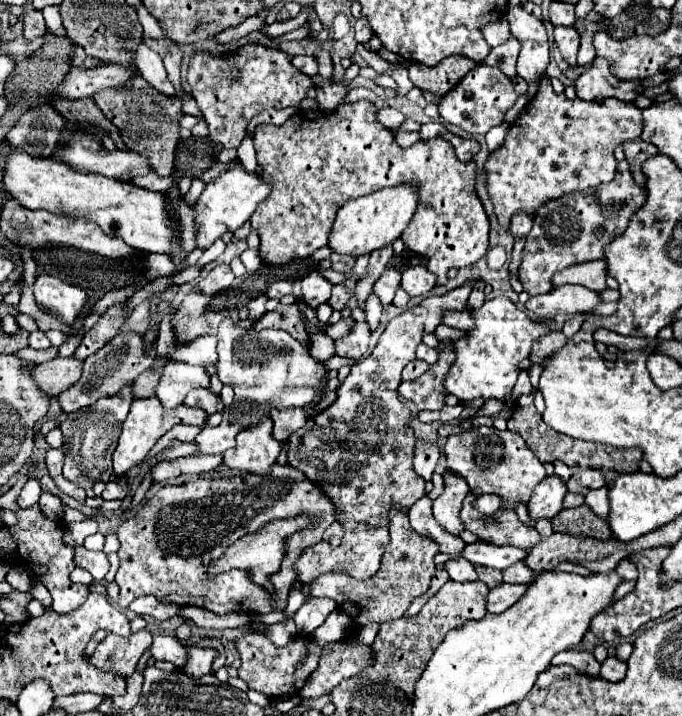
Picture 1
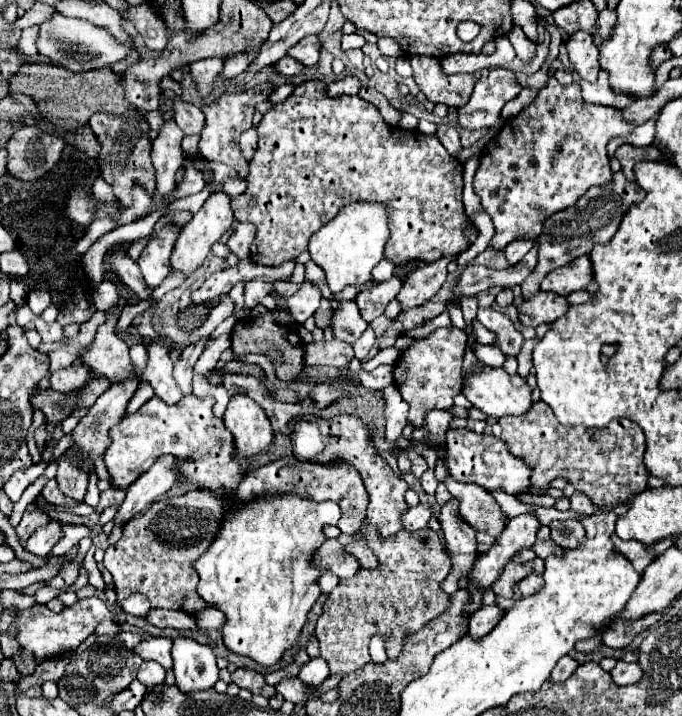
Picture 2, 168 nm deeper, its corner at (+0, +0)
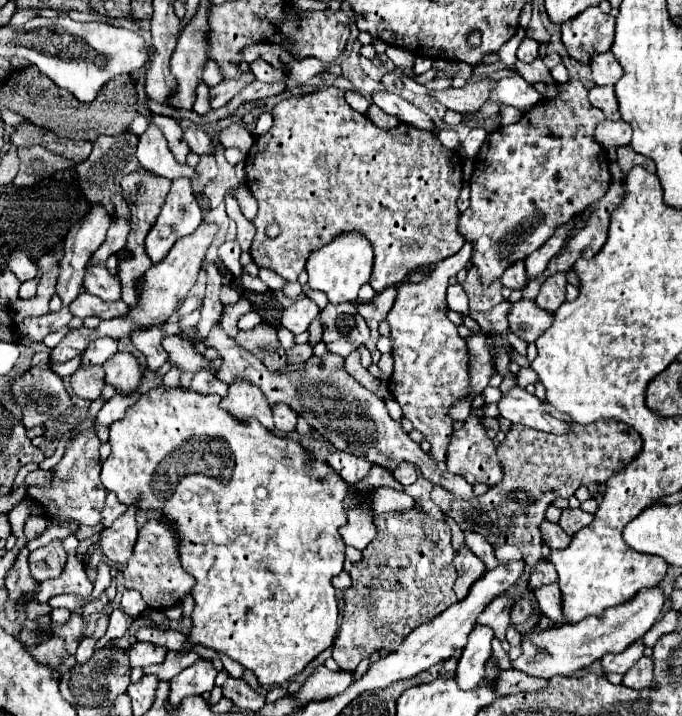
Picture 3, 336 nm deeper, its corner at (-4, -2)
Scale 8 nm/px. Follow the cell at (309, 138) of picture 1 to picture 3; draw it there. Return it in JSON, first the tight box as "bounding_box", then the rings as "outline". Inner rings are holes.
{"bounding_box":[246,86,466,292],"outline":[[[326,86],[326,88],[320,88],[316,92],[296,96],[296,98],[294,96],[286,98],[280,104],[274,106],[272,116],[274,116],[272,128],[260,136],[260,142],[256,138],[256,144],[250,148],[250,152],[246,156],[246,174],[248,174],[248,182],[246,184],[254,192],[254,196],[258,200],[258,206],[260,206],[258,214],[254,218],[256,236],[254,236],[254,242],[252,242],[252,248],[250,248],[252,260],[258,264],[258,268],[270,268],[270,270],[274,270],[276,274],[280,274],[286,280],[298,280],[298,274],[304,270],[308,252],[312,248],[324,246],[326,242],[330,242],[340,232],[356,230],[356,232],[364,234],[374,246],[374,270],[372,270],[370,284],[372,284],[372,288],[376,292],[382,292],[388,286],[398,286],[406,278],[406,274],[410,270],[414,270],[418,266],[436,264],[436,262],[456,254],[464,246],[466,240],[462,238],[462,234],[458,234],[458,214],[460,214],[460,210],[458,210],[458,204],[456,204],[458,196],[460,196],[460,190],[462,190],[462,158],[460,158],[460,154],[456,150],[444,148],[434,132],[418,130],[418,128],[408,126],[408,124],[400,124],[394,130],[386,132],[386,130],[374,126],[368,120],[368,116],[356,112],[344,100],[344,92],[340,88],[336,88],[336,86]],[[270,224],[278,224],[280,226],[280,234],[276,238],[268,238],[266,236],[266,226],[270,226]]]}

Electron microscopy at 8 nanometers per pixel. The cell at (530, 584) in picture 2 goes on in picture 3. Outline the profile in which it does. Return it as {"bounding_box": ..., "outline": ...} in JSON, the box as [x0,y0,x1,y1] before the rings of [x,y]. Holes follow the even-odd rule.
{"bounding_box":[532,584,562,620],"outline":[[[546,584],[540,588],[532,590],[542,614],[546,614],[550,620],[562,620],[562,610],[560,610],[560,588],[558,584]]]}

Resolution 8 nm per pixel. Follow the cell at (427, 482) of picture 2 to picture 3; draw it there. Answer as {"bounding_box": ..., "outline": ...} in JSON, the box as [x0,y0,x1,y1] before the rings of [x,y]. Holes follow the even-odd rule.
{"bounding_box":[432,420,640,566],"outline":[[[600,420],[588,426],[570,422],[568,432],[562,436],[514,424],[498,446],[498,460],[506,472],[500,484],[474,500],[460,500],[442,486],[434,486],[432,500],[444,514],[456,520],[460,530],[474,530],[486,536],[492,546],[518,546],[524,562],[532,566],[542,558],[540,524],[544,522],[546,508],[556,498],[570,498],[582,482],[592,498],[604,494],[608,478],[614,472],[622,472],[640,450],[640,434],[632,426],[616,420]]]}

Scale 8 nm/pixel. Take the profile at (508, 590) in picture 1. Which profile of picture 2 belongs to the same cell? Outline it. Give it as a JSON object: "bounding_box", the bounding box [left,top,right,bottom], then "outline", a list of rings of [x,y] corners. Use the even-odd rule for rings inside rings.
{"bounding_box":[468,606,504,640],"outline":[[[484,606],[480,608],[478,612],[472,614],[470,618],[470,624],[468,624],[468,634],[474,638],[474,640],[480,640],[484,638],[494,626],[496,622],[502,618],[504,610],[500,606]]]}

